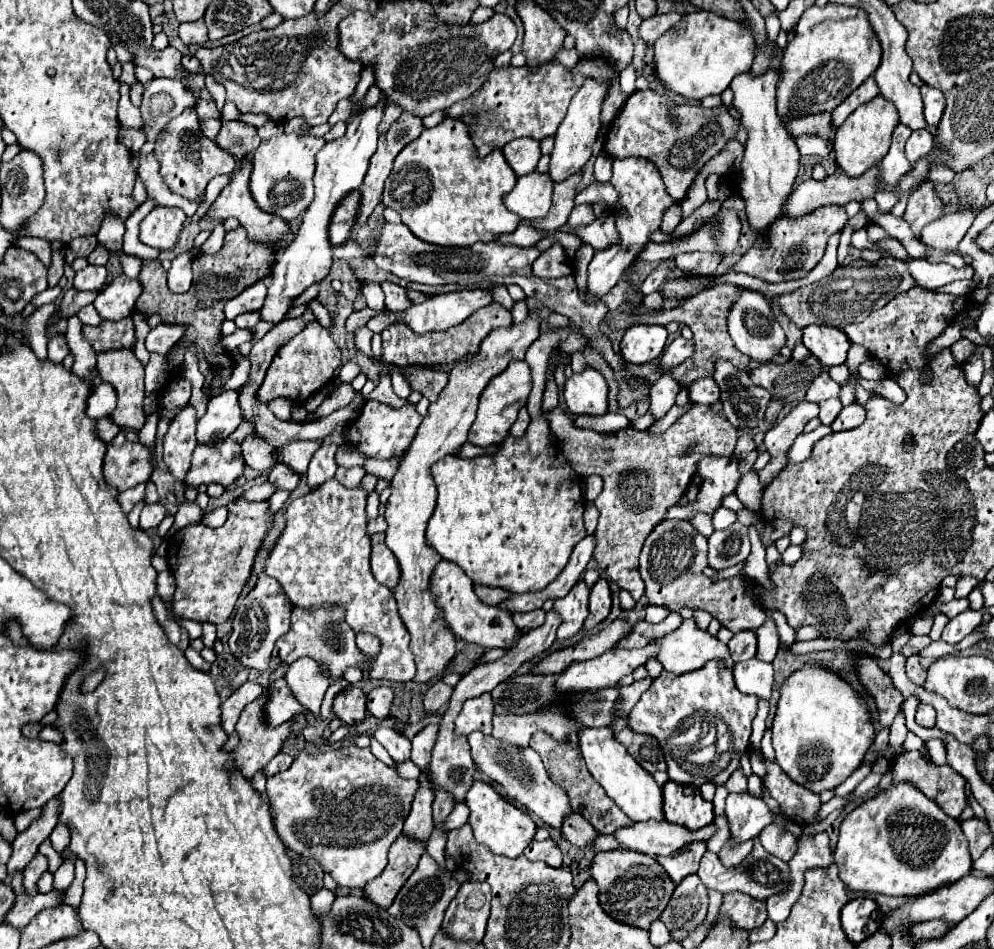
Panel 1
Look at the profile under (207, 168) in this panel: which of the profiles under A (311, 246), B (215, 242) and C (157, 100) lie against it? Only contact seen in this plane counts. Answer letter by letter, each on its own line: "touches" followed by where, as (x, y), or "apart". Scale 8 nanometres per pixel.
A: apart
B: apart
C: touches (170, 121)

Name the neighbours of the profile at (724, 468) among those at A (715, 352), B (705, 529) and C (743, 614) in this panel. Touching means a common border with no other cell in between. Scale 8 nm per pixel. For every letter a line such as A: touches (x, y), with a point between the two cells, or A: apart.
A: apart
B: touches (700, 513)
C: touches (677, 519)

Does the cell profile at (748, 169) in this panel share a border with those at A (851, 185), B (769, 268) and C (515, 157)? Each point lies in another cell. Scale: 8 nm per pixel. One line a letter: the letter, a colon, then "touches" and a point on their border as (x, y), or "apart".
A: touches (786, 201)
B: touches (770, 227)
C: apart

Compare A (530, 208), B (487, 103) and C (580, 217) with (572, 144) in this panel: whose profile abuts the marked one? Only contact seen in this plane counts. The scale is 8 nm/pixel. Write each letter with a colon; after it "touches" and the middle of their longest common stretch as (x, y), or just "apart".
A: touches (550, 176)
B: touches (576, 93)
C: apart

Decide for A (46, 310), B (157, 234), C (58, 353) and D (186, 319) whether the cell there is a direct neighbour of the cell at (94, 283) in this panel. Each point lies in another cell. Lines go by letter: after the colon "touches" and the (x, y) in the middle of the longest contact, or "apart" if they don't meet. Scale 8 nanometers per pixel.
A: apart
B: apart
C: apart
D: apart

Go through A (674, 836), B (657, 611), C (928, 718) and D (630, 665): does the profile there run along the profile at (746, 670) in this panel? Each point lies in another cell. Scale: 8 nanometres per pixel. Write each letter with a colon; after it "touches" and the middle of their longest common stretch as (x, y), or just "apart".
A: apart
B: apart
C: apart
D: apart

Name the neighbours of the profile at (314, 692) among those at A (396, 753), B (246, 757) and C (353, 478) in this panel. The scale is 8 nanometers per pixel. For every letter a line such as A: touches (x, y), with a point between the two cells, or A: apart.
A: apart
B: apart
C: apart

